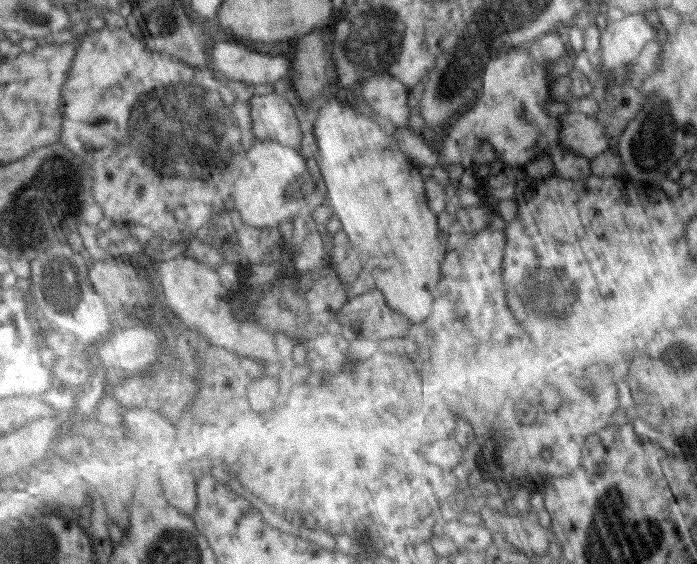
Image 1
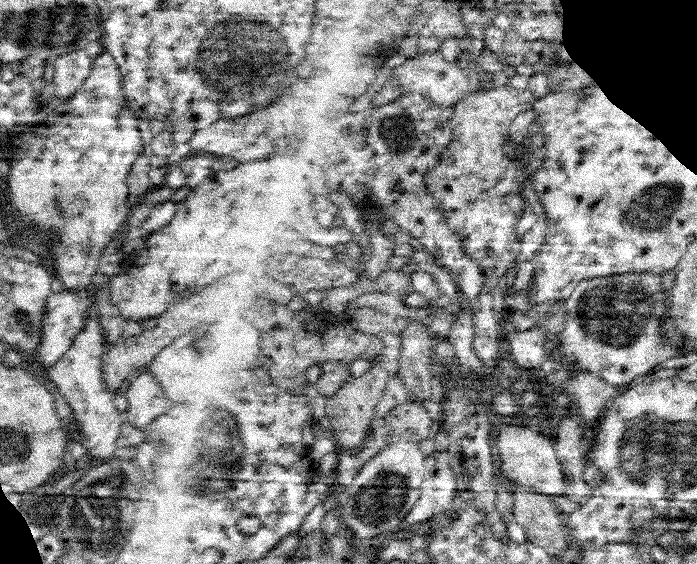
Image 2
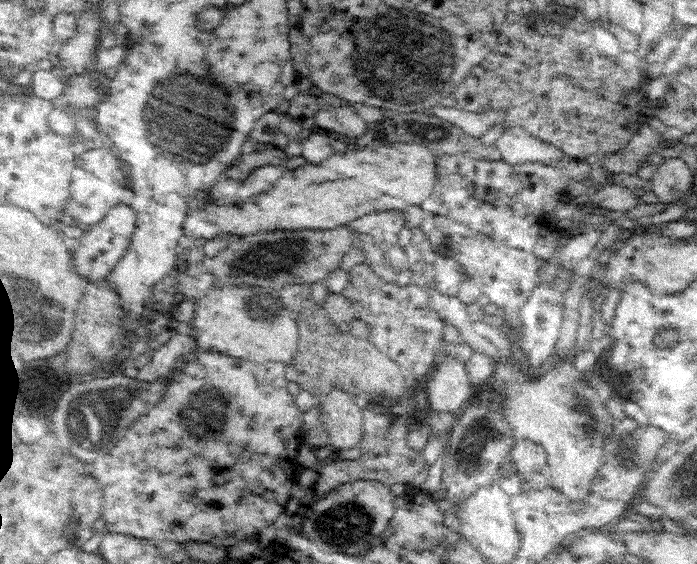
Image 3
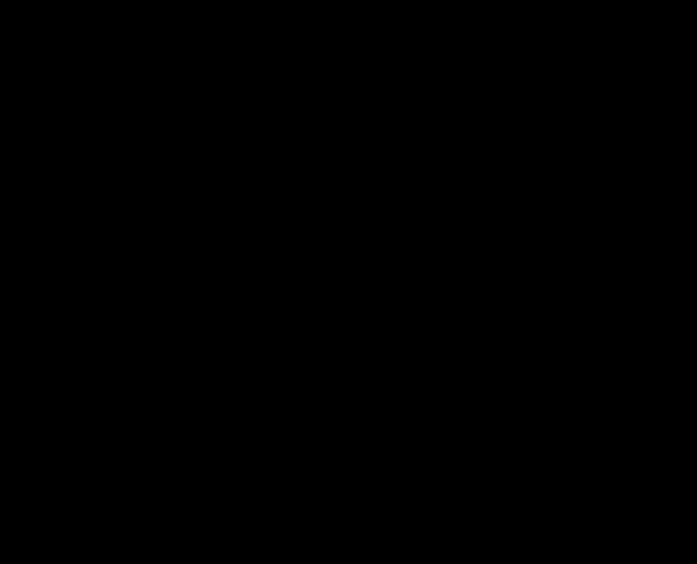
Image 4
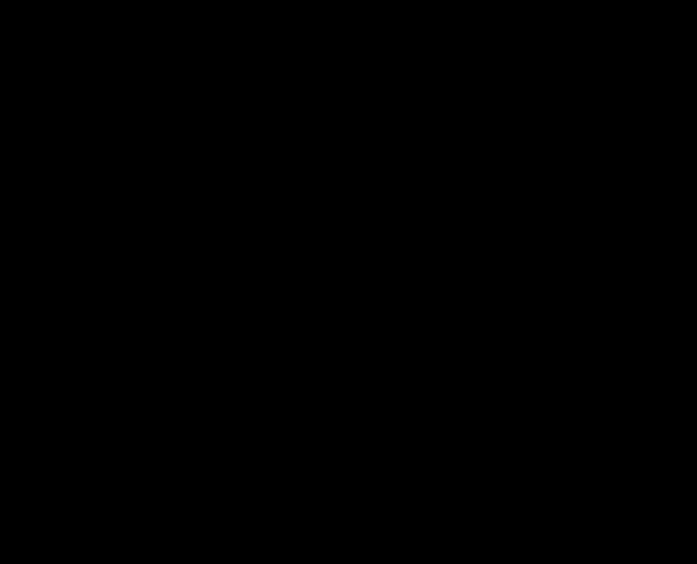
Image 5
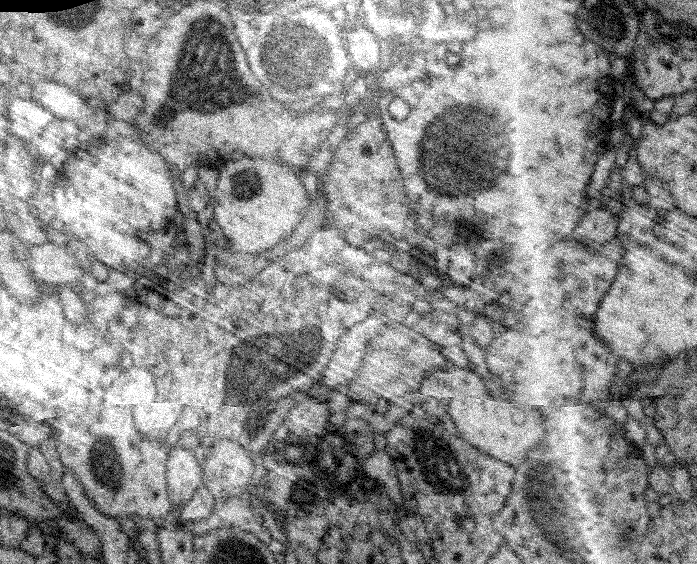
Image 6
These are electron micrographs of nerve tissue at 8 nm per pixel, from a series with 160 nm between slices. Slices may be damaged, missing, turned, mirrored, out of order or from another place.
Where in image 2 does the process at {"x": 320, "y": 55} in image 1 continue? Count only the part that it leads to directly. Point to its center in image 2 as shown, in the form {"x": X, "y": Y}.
{"x": 200, "y": 307}

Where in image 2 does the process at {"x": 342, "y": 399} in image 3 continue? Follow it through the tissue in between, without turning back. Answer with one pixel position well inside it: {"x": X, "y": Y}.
{"x": 349, "y": 408}

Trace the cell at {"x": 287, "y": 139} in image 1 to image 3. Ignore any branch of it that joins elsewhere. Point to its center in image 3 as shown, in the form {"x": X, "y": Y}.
{"x": 164, "y": 357}

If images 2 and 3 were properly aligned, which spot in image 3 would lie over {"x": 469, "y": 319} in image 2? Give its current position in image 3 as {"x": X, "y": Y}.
{"x": 499, "y": 397}

